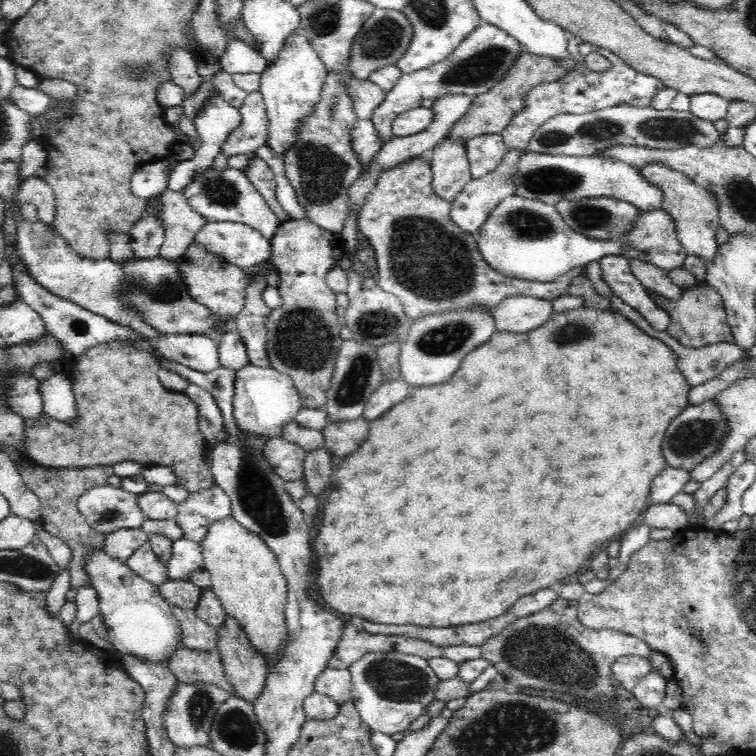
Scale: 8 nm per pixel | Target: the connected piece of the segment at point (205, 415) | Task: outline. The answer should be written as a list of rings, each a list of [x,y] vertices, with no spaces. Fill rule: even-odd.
[[[190,383],[183,391],[198,405],[198,426],[206,437],[208,446],[214,448],[219,442],[219,434],[223,424],[222,413],[214,396],[206,388]]]

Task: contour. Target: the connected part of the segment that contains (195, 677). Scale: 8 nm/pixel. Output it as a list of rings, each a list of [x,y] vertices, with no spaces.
[[[181,643],[168,662],[170,670],[180,682],[204,681],[222,687],[233,694],[224,677],[224,667],[217,649],[192,649]]]

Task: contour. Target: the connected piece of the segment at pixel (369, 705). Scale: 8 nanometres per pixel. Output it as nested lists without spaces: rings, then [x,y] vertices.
[[[386,652],[378,654],[364,654],[365,656],[350,666],[352,678],[351,701],[356,705],[358,713],[373,732],[383,734],[404,734],[408,726],[426,713],[426,708],[437,700],[437,688],[440,677],[430,667],[429,660],[414,654]]]

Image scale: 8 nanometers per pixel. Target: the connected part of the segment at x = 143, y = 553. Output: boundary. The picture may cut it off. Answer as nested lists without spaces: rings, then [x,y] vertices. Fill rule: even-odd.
[[[146,540],[145,545],[140,546],[128,560],[125,560],[125,563],[136,574],[157,586],[166,584],[166,581],[170,579],[167,563],[158,558],[149,540]]]

